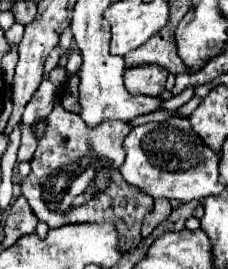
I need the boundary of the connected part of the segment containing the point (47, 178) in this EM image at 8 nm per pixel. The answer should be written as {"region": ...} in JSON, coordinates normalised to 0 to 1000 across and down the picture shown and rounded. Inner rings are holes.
{"region":[[[254,368],[202,442],[202,502],[167,524],[167,554],[132,599],[140,643],[123,651],[123,665],[96,673],[96,725],[123,740],[158,807],[211,844],[272,844],[298,829],[491,822],[526,851],[535,918],[553,933],[596,926],[623,896],[623,814],[640,792],[667,784],[675,732],[649,732],[614,703],[588,703],[526,651],[526,621],[544,606],[535,524],[579,487],[579,457],[456,442],[439,465],[395,472],[351,428],[289,413]],[[360,643],[395,643],[404,673],[360,717],[307,725],[298,710],[316,710],[325,673]]]}

